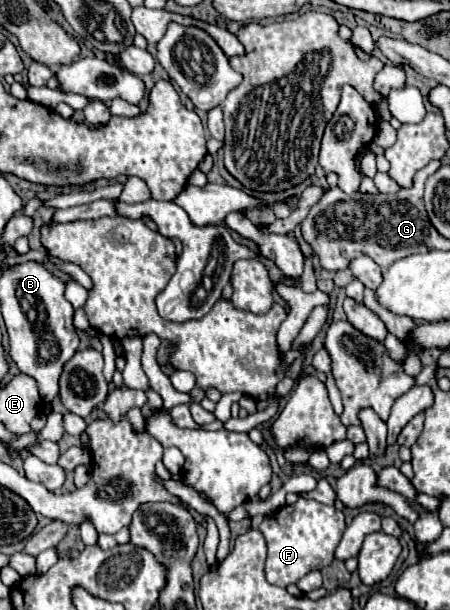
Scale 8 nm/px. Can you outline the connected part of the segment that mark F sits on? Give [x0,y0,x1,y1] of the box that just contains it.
[260,496,344,588]

